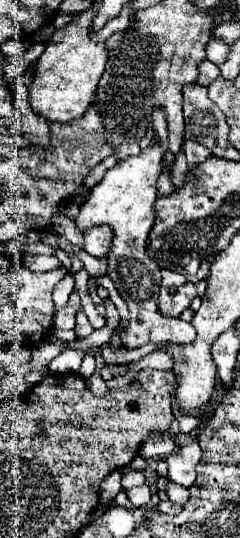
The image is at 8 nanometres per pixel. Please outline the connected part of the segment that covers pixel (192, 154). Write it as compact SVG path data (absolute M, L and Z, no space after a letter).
M184 141L184 151L186 151L186 159L188 159L190 169L212 155L212 151L208 147L204 147L202 143L196 143L196 141Z

